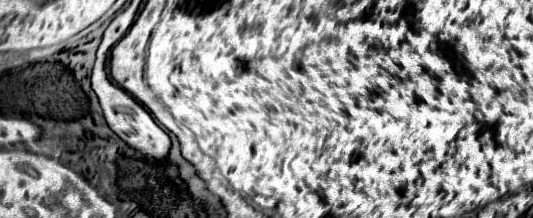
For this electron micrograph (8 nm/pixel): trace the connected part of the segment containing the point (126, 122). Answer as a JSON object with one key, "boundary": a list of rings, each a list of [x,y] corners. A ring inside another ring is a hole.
{"boundary":[[[98,59],[98,61],[96,61],[96,67],[94,67],[94,71],[92,71],[92,89],[96,91],[96,95],[98,95],[98,99],[100,99],[100,105],[102,105],[102,109],[104,109],[104,117],[106,117],[108,125],[112,127],[112,131],[114,131],[120,139],[124,139],[124,141],[126,141],[130,147],[134,147],[140,155],[152,157],[152,159],[156,159],[156,161],[166,159],[168,149],[170,149],[170,137],[156,125],[156,121],[152,119],[152,115],[150,115],[128,91],[116,87],[116,85],[112,83],[110,75],[106,73],[106,69],[100,67],[100,65],[104,65],[104,63],[106,63],[106,59]]]}

